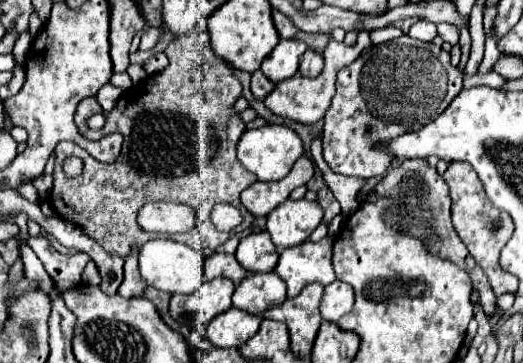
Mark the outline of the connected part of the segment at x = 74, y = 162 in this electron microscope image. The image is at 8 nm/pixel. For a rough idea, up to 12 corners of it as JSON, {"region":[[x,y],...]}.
{"region":[[77,157],[65,160],[63,169],[69,178],[83,171],[83,162]]}

